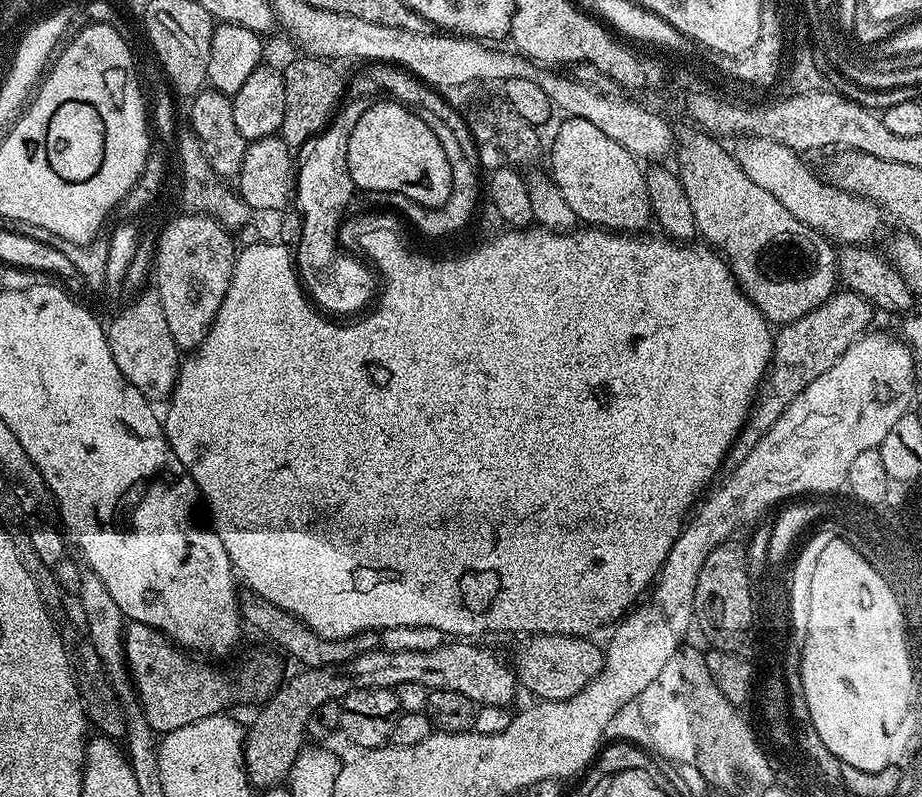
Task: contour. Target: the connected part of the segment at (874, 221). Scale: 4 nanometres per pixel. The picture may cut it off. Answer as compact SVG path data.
M753 137L748 145L738 152L737 160L740 169L752 182L757 183L762 190L769 191L774 198L778 198L778 202L781 202L798 221L829 239L843 245L862 246L869 243L868 240L877 234L884 218L879 205L864 197L844 192L830 182L822 182L801 161L803 159L799 153L782 146L781 143L772 139Z

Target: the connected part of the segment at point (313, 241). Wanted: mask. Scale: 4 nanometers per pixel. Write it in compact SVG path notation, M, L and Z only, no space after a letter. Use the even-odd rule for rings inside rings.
M306 212L301 218L301 238L294 248L294 263L307 295L323 311L334 314L352 314L362 309L374 294L374 278L364 265L356 264L338 248L336 232L341 229L342 222L326 220L316 212Z

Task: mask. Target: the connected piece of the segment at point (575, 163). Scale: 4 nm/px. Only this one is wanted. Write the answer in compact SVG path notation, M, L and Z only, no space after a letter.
M577 116L561 121L552 140L550 175L558 190L562 190L562 198L566 198L570 210L574 210L577 221L605 230L639 233L639 228L646 227L652 220L641 161L614 142L614 138L606 138L594 122L586 122L586 118Z

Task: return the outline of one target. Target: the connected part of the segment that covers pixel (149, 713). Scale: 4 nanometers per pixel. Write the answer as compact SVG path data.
M132 622L124 630L124 658L130 679L144 708L146 722L150 722L153 732L157 734L182 730L182 726L190 726L190 722L198 722L207 716L221 715L231 706L232 700L248 700L251 696L257 702L267 700L282 683L279 660L281 657L276 656L267 656L266 653L260 652L257 656L250 657L241 666L236 684L232 684L226 673L211 668L208 665L211 663L193 658L157 628Z

